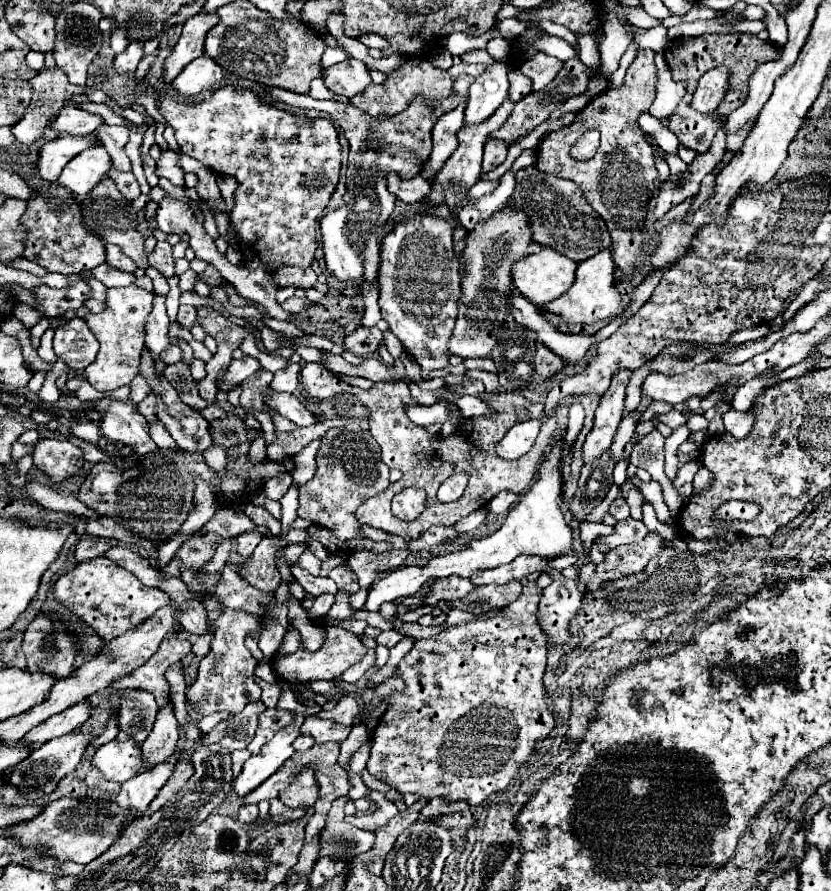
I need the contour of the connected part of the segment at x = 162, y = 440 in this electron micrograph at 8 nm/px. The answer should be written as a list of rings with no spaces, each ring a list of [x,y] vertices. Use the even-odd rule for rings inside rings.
[[[156,420],[150,424],[150,434],[152,440],[159,448],[168,448],[172,450],[178,450],[175,441],[171,435],[165,430],[163,423],[160,420]]]

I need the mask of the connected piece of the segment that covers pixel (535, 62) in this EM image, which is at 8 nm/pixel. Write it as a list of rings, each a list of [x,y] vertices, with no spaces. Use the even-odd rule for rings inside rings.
[[[541,52],[535,58],[529,58],[521,66],[521,72],[533,82],[533,90],[543,90],[561,68],[563,68],[563,62],[559,58],[553,58]]]

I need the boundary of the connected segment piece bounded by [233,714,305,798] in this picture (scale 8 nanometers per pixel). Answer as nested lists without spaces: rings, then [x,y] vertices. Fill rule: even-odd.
[[[297,714],[293,724],[289,724],[287,728],[279,730],[271,742],[267,742],[261,750],[261,754],[251,756],[245,764],[241,774],[233,780],[233,792],[243,798],[247,796],[251,790],[255,790],[261,782],[265,782],[269,776],[273,776],[287,758],[293,756],[293,740],[301,734],[299,728],[303,724],[303,714]]]

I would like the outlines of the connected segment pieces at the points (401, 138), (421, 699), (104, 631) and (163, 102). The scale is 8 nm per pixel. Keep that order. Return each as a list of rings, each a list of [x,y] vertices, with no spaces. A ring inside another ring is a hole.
[[[265,88],[265,94],[273,102],[283,102],[299,108],[315,108],[327,112],[341,126],[351,150],[349,150],[349,166],[347,166],[347,194],[345,206],[333,210],[321,220],[321,242],[325,250],[327,270],[339,282],[351,284],[377,284],[379,270],[379,234],[385,230],[385,224],[391,218],[395,208],[395,196],[387,190],[387,172],[399,172],[403,178],[413,178],[421,172],[423,162],[431,154],[431,128],[437,118],[449,110],[453,110],[463,98],[455,92],[447,102],[439,102],[439,106],[431,106],[431,102],[423,102],[423,98],[415,98],[415,102],[399,114],[399,118],[371,118],[363,114],[363,110],[353,104],[341,104],[337,100],[315,100],[309,94],[293,94],[281,88]]]
[[[527,582],[523,586],[523,592],[521,592],[519,600],[515,600],[511,606],[503,608],[501,614],[491,616],[491,618],[483,618],[483,620],[477,620],[477,622],[469,622],[469,624],[459,624],[459,626],[453,626],[453,628],[447,628],[447,630],[439,632],[433,638],[415,642],[413,650],[399,662],[399,668],[397,668],[397,672],[405,680],[407,688],[403,692],[397,692],[395,696],[391,696],[389,710],[381,716],[379,724],[373,730],[373,736],[369,738],[369,748],[371,748],[369,752],[371,754],[369,754],[369,760],[367,760],[367,770],[375,778],[381,778],[381,774],[383,774],[383,782],[397,788],[401,794],[417,794],[417,796],[423,796],[423,798],[445,796],[449,800],[467,800],[473,806],[479,806],[485,798],[489,798],[495,792],[505,790],[511,784],[511,780],[517,776],[523,762],[527,762],[533,756],[537,744],[543,742],[549,736],[549,732],[553,730],[553,726],[555,726],[555,714],[547,706],[547,690],[545,690],[545,686],[541,682],[543,672],[547,668],[547,638],[543,638],[543,632],[541,632],[541,628],[537,624],[539,598],[541,598],[541,588],[537,588],[535,582]],[[463,764],[485,764],[485,768],[463,772]],[[447,774],[449,774],[449,782],[453,784],[453,790],[445,792]]]
[[[105,556],[79,562],[71,572],[59,576],[53,594],[69,612],[83,614],[83,620],[95,630],[101,630],[101,636],[107,638],[107,642],[145,622],[169,602],[169,596],[163,590],[145,586],[135,574],[129,574]]]
[[[237,86],[219,88],[199,104],[179,102],[173,98],[175,96],[161,96],[157,108],[175,130],[181,152],[199,160],[215,174],[227,174],[237,180],[235,206],[229,220],[243,242],[243,266],[251,270],[261,266],[269,274],[275,274],[281,266],[311,268],[319,248],[319,220],[335,192],[341,168],[341,146],[331,120],[299,120],[269,104],[261,104],[251,90]]]

